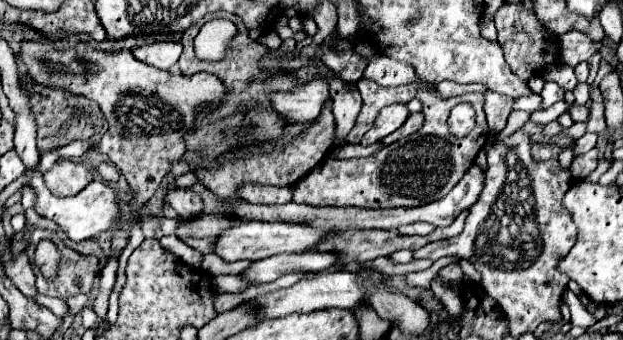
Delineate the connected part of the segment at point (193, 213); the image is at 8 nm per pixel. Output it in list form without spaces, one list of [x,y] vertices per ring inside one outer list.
[[[166,187],[166,193],[164,193],[164,203],[170,205],[172,209],[178,211],[178,219],[180,221],[186,221],[186,219],[192,219],[192,217],[198,217],[200,211],[202,211],[202,201],[196,193],[192,193],[190,189],[180,189],[180,187]]]

